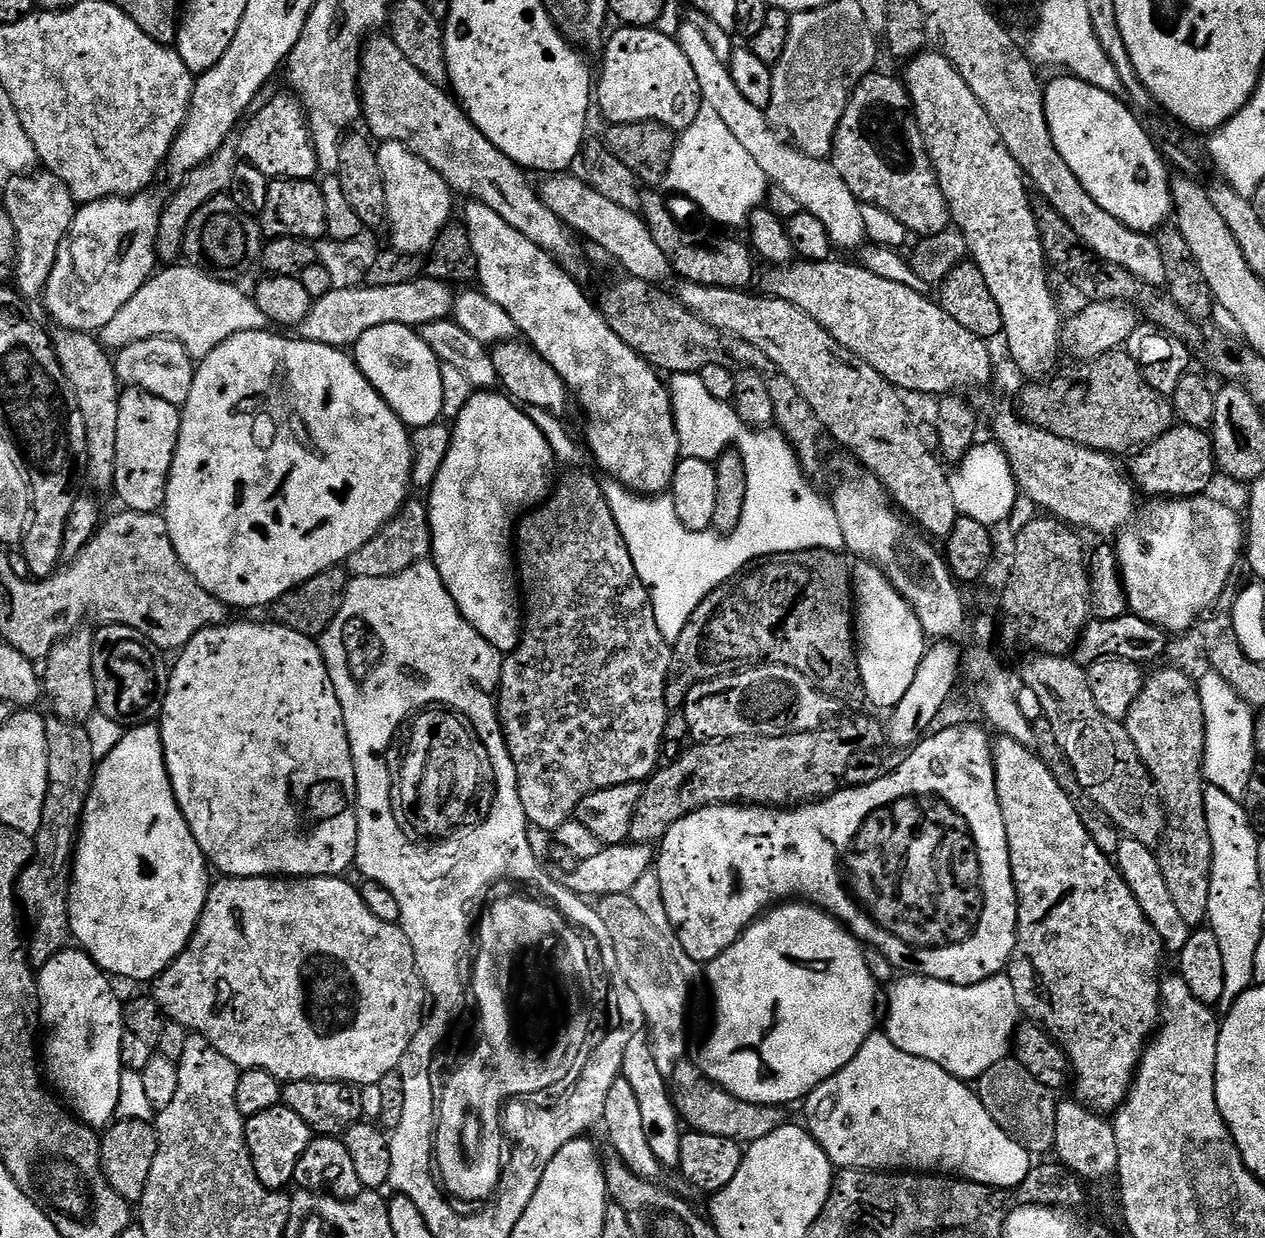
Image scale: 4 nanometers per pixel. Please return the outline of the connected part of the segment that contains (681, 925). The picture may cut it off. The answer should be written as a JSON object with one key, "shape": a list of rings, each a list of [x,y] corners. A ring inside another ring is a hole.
{"shape":[[[969,722],[946,729],[933,737],[925,736],[905,755],[908,757],[897,768],[895,765],[887,776],[878,778],[878,782],[870,782],[857,788],[844,786],[830,796],[795,806],[761,806],[743,802],[712,804],[709,808],[700,808],[697,812],[686,814],[681,820],[674,822],[663,840],[659,841],[654,871],[662,886],[662,902],[666,902],[666,914],[672,923],[674,940],[680,943],[681,950],[690,959],[697,960],[701,966],[707,965],[718,959],[773,902],[788,902],[799,898],[830,913],[861,945],[890,958],[890,962],[901,973],[929,976],[951,984],[977,984],[991,976],[1001,975],[1007,969],[1008,959],[1016,945],[1018,905],[1010,870],[1006,822],[1002,822],[1002,806],[998,802],[996,789],[996,771],[992,765],[993,741],[990,736],[988,740],[987,734],[974,725],[975,723]]]}

